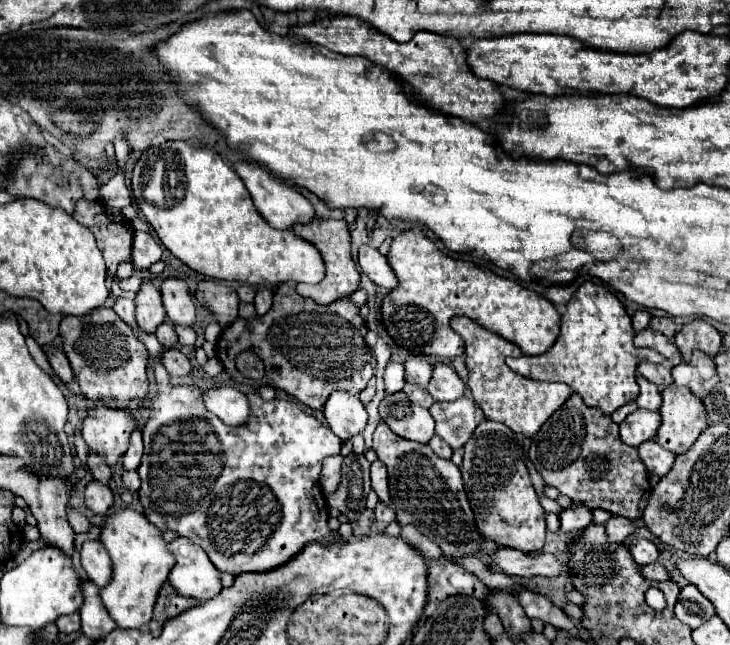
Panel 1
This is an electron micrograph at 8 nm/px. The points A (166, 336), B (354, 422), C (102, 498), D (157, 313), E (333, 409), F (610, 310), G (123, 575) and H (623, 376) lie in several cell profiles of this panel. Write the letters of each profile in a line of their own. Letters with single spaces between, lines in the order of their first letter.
A
B E
C
D
F H
G

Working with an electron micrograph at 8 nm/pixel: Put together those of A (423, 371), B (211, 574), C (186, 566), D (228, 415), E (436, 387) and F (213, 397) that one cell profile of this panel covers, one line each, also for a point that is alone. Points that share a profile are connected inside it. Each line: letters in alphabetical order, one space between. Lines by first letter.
A
B C
D F
E

